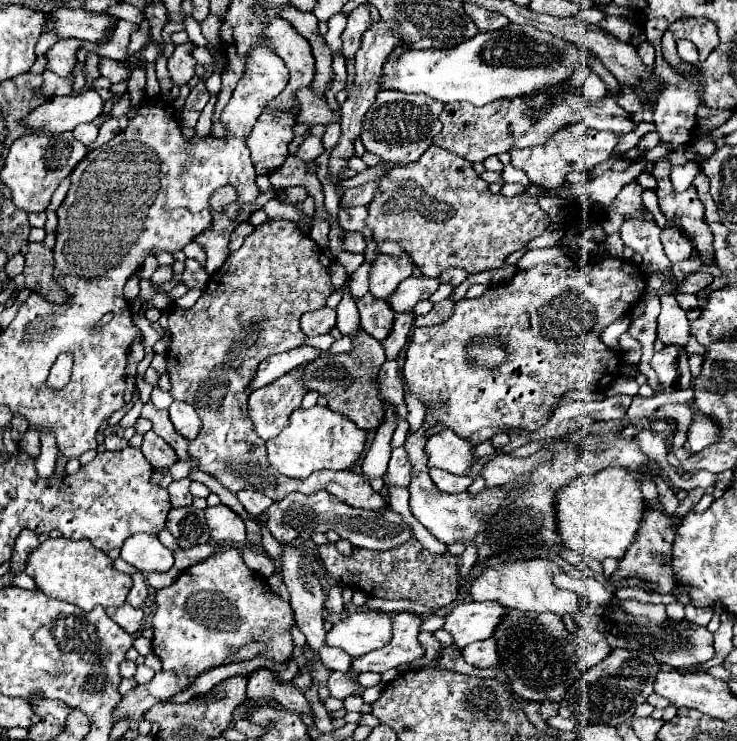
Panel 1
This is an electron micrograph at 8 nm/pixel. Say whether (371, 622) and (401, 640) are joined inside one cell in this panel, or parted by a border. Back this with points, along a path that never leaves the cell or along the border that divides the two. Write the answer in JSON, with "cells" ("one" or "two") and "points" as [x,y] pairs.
{"cells":"two","points":[[352,659],[360,658],[363,654],[371,653],[376,649],[381,649],[382,647],[388,645],[388,643],[392,640],[393,635],[392,615]]}

